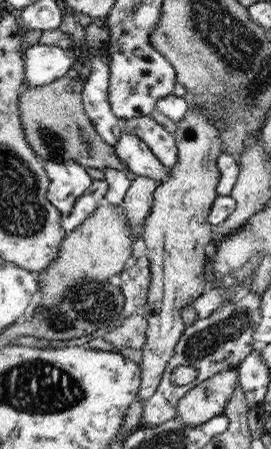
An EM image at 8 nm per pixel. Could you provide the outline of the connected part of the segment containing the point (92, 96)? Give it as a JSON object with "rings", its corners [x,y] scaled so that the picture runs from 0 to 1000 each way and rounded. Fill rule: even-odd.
{"rings":[[[362,111],[339,118],[339,156],[299,203],[303,229],[351,292],[402,323],[446,305],[446,265],[410,249],[399,220],[402,131],[384,131]]]}

